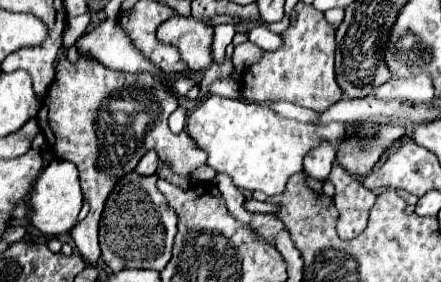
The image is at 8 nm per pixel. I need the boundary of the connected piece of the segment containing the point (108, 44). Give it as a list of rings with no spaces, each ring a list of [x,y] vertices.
[[[106,20],[92,32],[86,32],[76,42],[76,48],[80,54],[94,56],[106,68],[122,72],[150,72],[168,84],[166,76],[154,64],[150,64],[150,60],[146,60],[134,48],[134,44],[130,44],[130,38],[126,32],[122,32],[118,20]]]

